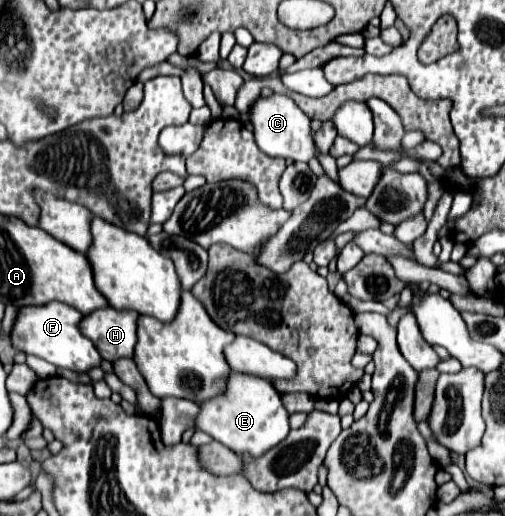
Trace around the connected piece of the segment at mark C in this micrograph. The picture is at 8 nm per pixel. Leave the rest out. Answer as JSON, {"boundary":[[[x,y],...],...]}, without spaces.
{"boundary":[[[286,95],[258,97],[250,111],[250,123],[254,127],[254,141],[270,157],[282,157],[292,161],[308,161],[314,157],[314,133],[310,129],[310,119],[298,109],[298,105]]]}

